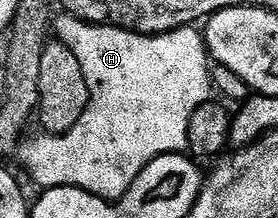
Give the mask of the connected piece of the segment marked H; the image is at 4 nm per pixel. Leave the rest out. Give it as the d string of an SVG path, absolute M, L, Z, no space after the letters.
M73 16L61 17L53 19L52 30L58 33L55 34L57 41L68 47L79 62L81 76L86 83L89 102L83 115L80 116L79 122L66 134L43 137L42 143L23 141L17 147L16 154L22 157L23 168L30 173L31 180L38 185L38 188L75 186L84 192L94 194L97 198L117 200L124 196L124 192L128 192L132 180L136 180L136 176L152 159L159 158L162 154L177 154L187 149L186 133L188 132L192 112L196 112L196 108L200 108L205 102L211 101L212 98L212 94L210 94L210 90L212 91L212 66L208 61L206 44L203 35L199 31L197 34L197 29L194 26L182 26L179 30L173 30L167 34L133 34L131 30L122 30L119 26L96 26L92 22L84 22L82 19Z

